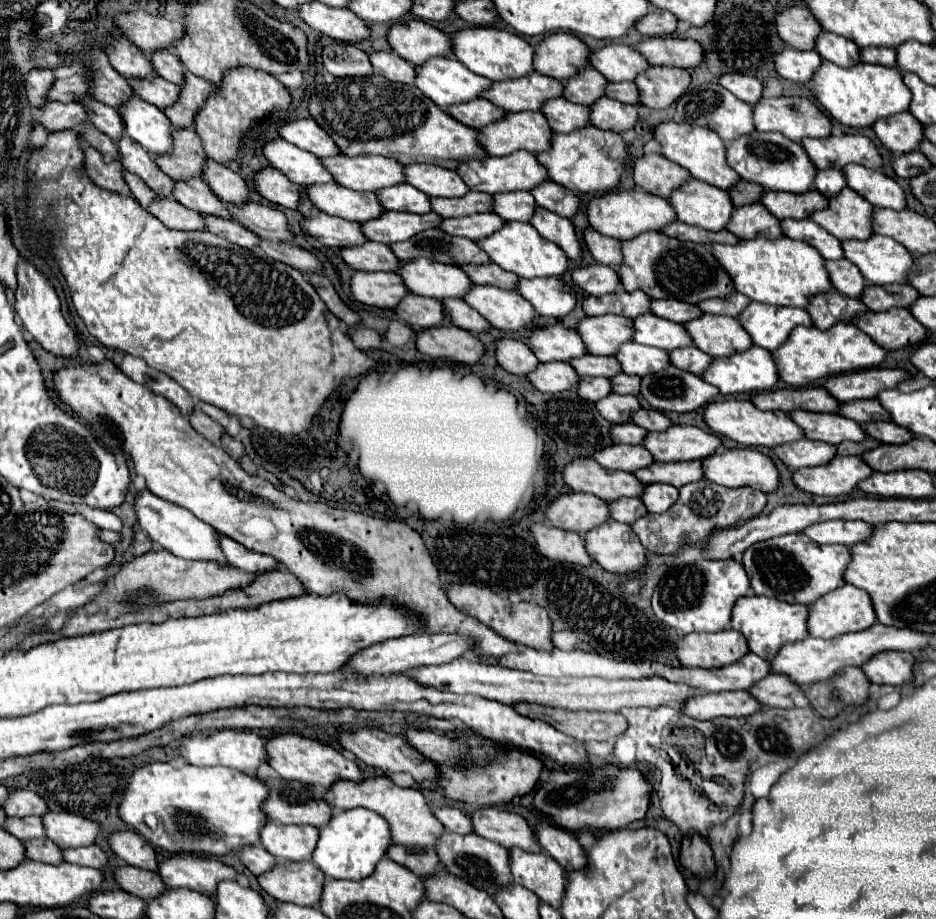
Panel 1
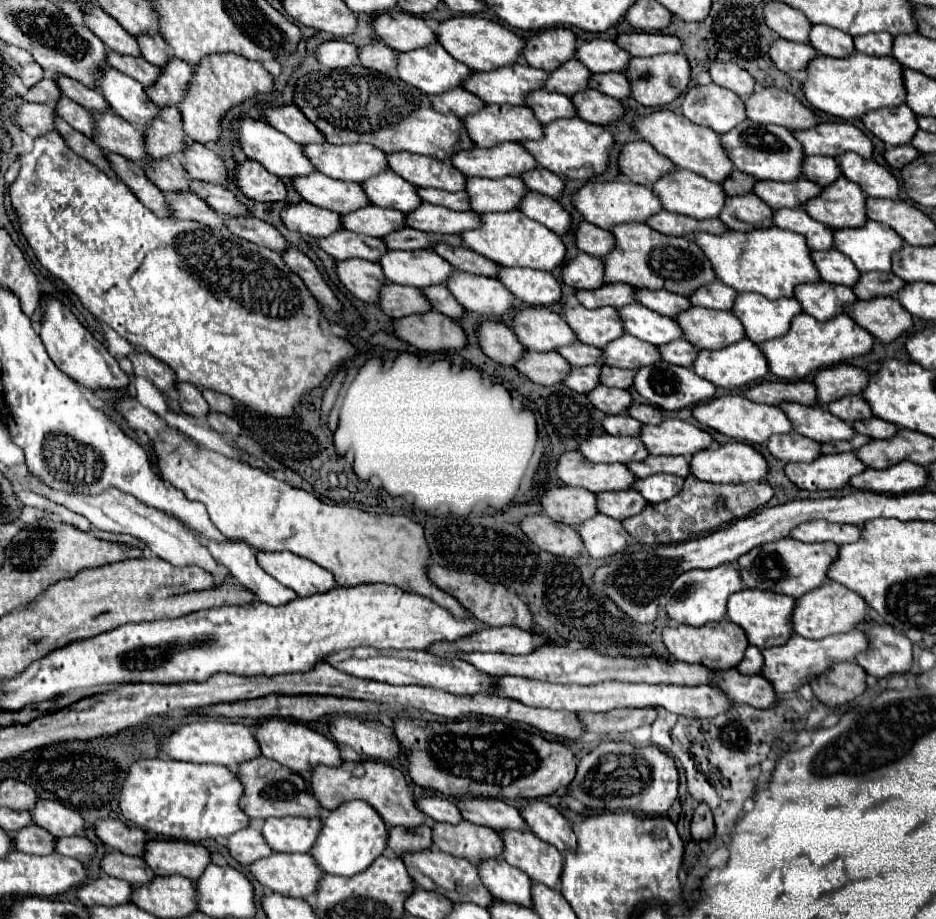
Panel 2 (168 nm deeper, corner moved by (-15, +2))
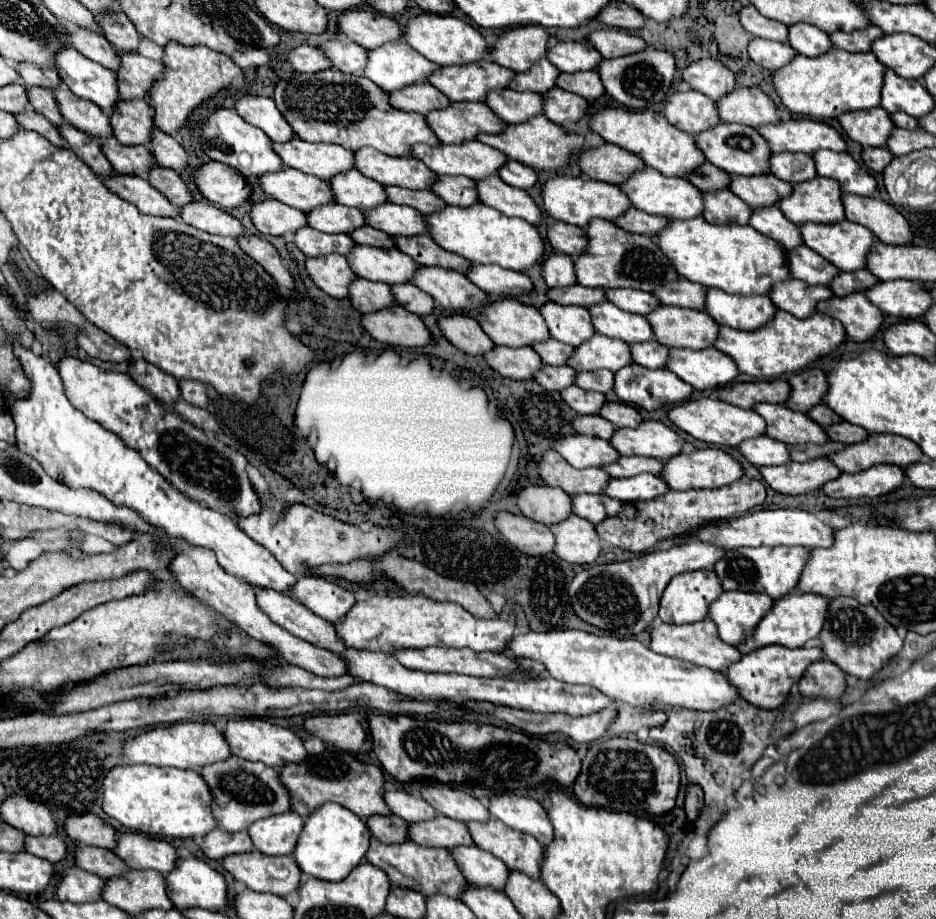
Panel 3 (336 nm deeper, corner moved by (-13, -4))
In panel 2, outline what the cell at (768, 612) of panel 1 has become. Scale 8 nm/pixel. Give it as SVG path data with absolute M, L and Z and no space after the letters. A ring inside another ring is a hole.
M743 589L729 597L727 617L745 629L751 645L755 645L759 649L769 649L769 647L787 643L787 639L791 639L791 635L795 633L793 623L791 623L793 609L795 609L795 599L789 595L767 593L767 591L759 591L759 589Z

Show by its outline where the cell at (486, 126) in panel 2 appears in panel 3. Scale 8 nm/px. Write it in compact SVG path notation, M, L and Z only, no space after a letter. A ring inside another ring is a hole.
M449 103L445 109L425 115L429 127L441 143L463 143L475 139L477 133L499 133L505 123L485 103Z

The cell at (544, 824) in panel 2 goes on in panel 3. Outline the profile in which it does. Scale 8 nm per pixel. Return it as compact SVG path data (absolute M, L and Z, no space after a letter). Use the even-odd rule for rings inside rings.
M513 793L493 795L489 799L491 817L503 821L505 825L533 835L541 845L549 845L553 841L553 827L549 815L531 797L519 797Z

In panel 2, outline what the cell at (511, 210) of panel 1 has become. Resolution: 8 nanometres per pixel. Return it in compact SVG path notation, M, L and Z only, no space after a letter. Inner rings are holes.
M519 177L503 179L467 179L467 193L471 197L471 209L479 213L505 213L519 209L527 185Z

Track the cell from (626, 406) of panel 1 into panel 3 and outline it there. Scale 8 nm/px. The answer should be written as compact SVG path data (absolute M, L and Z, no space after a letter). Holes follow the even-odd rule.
M577 385L561 389L561 399L579 415L597 415L605 403L605 395L597 391L585 391Z

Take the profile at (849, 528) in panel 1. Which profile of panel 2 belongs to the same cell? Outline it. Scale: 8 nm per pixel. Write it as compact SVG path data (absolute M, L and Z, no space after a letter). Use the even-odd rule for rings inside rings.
M807 521L801 523L791 531L793 539L807 541L807 543L821 543L821 541L833 541L839 545L845 543L855 543L859 539L861 527L851 527L851 525L839 525L839 523L829 523L829 521Z

